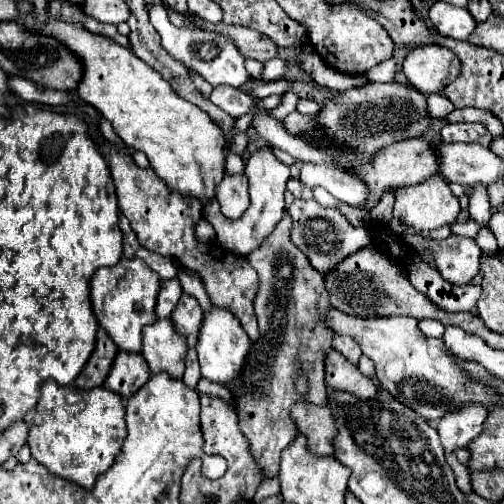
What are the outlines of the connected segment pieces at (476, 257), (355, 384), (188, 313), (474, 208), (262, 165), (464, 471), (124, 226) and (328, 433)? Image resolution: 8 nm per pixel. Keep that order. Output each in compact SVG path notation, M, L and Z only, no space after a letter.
M404 235L402 241L410 247L410 251L422 255L432 253L434 265L438 273L456 285L470 283L480 273L480 247L474 239L450 235L448 239L432 239L422 235Z
M338 351L326 355L326 385L330 389L350 391L362 399L374 399L380 391L374 377L366 377L354 363L346 361Z
M182 293L178 307L172 313L172 321L176 325L176 329L186 335L188 339L188 347L196 345L198 339L198 329L200 329L200 321L202 321L202 309L196 297Z
M482 185L472 187L472 193L470 193L470 217L482 227L486 227L490 217L492 217L486 187L482 187Z
M262 147L258 151L254 151L246 163L246 171L248 181L250 181L250 207L246 209L246 213L236 219L234 223L230 219L224 219L220 209L216 205L210 205L210 209L206 209L206 219L214 225L216 229L216 239L232 253L236 255L246 255L252 249L256 249L262 239L266 235L270 235L270 231L274 229L274 225L282 219L284 215L284 191L286 191L286 181L290 177L290 169L288 165L284 165L270 147Z
M445 453L446 461L454 471L454 477L458 488L463 493L472 492L470 472L468 468L460 463L455 453Z
M122 215L122 219L120 219L120 229L122 229L122 233L124 233L124 257L136 257L136 251L142 247L140 243L138 243L138 239L136 239L136 233L132 231L132 227L130 227L130 221Z
M296 401L290 409L290 417L298 427L298 433L306 437L306 449L314 455L334 455L334 419L326 407L312 407L304 401Z

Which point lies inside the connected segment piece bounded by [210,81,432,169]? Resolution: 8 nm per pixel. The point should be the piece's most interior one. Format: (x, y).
(363, 120)

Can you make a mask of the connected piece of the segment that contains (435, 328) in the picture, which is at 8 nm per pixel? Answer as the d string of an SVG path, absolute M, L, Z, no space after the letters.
M422 319L420 329L426 333L426 337L442 337L444 331L446 331L446 327L440 321L434 321L434 319Z

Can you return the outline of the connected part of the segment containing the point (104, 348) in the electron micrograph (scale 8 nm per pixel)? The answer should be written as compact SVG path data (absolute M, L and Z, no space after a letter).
M98 329L96 349L94 349L90 361L86 363L84 371L80 373L80 377L74 381L74 387L84 389L84 391L100 387L112 369L116 353L118 353L118 345L114 345L114 341L110 339L110 335L104 329Z

